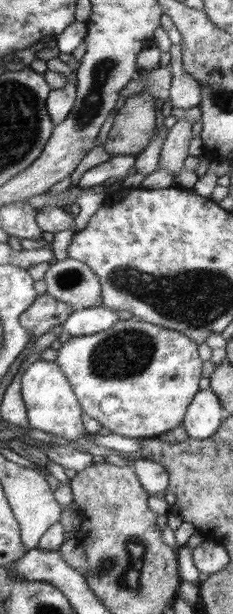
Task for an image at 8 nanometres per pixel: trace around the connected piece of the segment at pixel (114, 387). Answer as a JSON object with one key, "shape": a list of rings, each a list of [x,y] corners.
{"shape":[[[131,319],[119,320],[109,330],[94,335],[71,337],[57,350],[54,362],[66,372],[66,379],[78,403],[81,403],[84,414],[92,417],[100,424],[100,428],[109,433],[142,441],[176,429],[184,423],[189,403],[198,391],[200,359],[196,355],[196,345],[189,336],[158,327],[157,324]]]}

